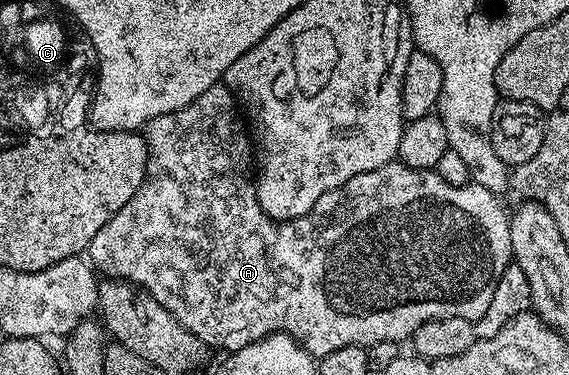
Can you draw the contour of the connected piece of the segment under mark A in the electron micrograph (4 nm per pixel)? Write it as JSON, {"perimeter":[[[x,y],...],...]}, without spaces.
{"perimeter":[[[222,82],[209,86],[205,94],[193,98],[193,102],[181,110],[153,118],[142,129],[141,135],[147,144],[145,178],[137,194],[133,194],[133,198],[129,198],[129,202],[125,202],[125,206],[121,206],[121,210],[117,210],[117,214],[113,214],[113,218],[109,218],[109,222],[97,230],[97,234],[93,234],[93,242],[87,247],[86,255],[100,273],[103,271],[104,277],[125,280],[157,298],[157,302],[161,302],[161,306],[165,306],[165,310],[169,310],[169,314],[173,314],[173,318],[177,318],[185,330],[197,334],[197,338],[201,338],[208,349],[224,348],[224,353],[230,354],[269,334],[284,332],[302,344],[311,356],[322,358],[350,344],[368,346],[377,342],[406,341],[425,322],[441,318],[465,318],[474,322],[481,318],[481,314],[485,314],[493,298],[493,290],[497,290],[497,278],[501,278],[507,265],[512,263],[509,212],[499,205],[500,197],[496,193],[474,182],[465,186],[449,186],[449,182],[443,181],[433,170],[413,170],[398,162],[357,174],[357,178],[349,178],[349,182],[337,186],[337,190],[321,194],[313,210],[301,214],[296,220],[270,220],[261,210],[255,193],[253,144],[244,117],[235,97]]]}

